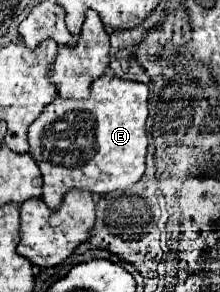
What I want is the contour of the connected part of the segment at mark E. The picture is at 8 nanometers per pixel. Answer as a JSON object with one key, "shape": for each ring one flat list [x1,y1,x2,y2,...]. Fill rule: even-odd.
{"shape":[[103,75,91,83,91,95,87,99,75,101,55,97,49,105,45,105,41,115,29,125,27,141,29,153,43,173,41,199,49,205,49,209,57,209,65,191,73,187,105,195,111,191,125,191,141,179,145,171,145,153,147,153,147,135,145,135,147,95,149,89,145,83]]}

